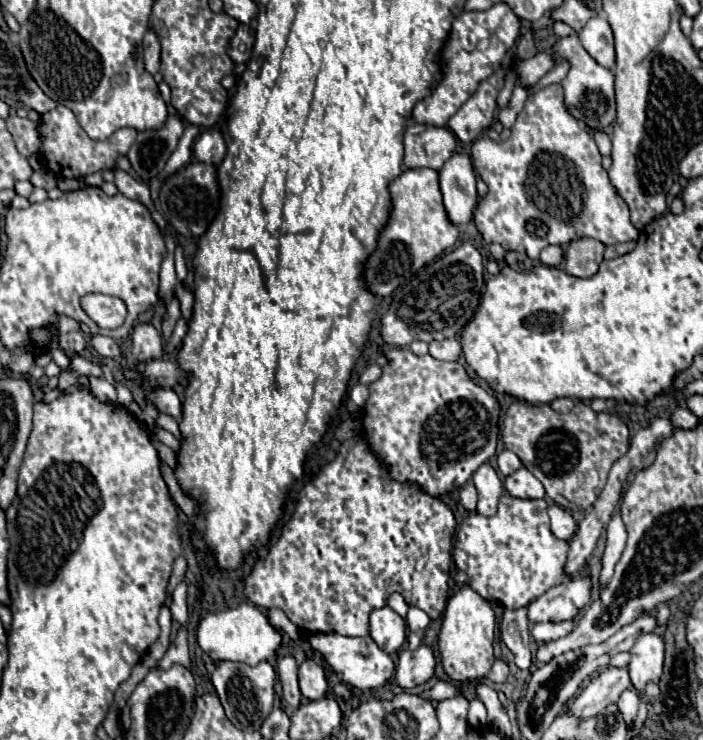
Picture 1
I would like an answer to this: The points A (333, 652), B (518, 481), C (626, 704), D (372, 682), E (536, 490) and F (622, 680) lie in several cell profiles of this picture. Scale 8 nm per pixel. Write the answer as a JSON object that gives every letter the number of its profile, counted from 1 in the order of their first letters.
{"A":1,"B":2,"C":3,"D":1,"E":2,"F":4}

